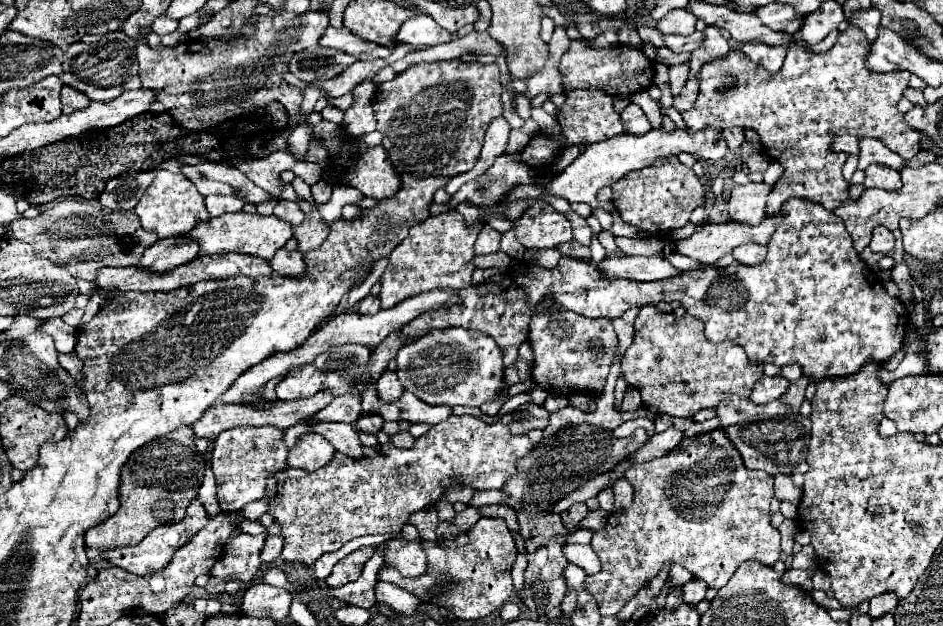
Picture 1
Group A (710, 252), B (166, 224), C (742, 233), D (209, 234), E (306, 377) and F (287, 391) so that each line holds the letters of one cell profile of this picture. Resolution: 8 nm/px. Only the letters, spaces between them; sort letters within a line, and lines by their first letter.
A C
B
D
E F

